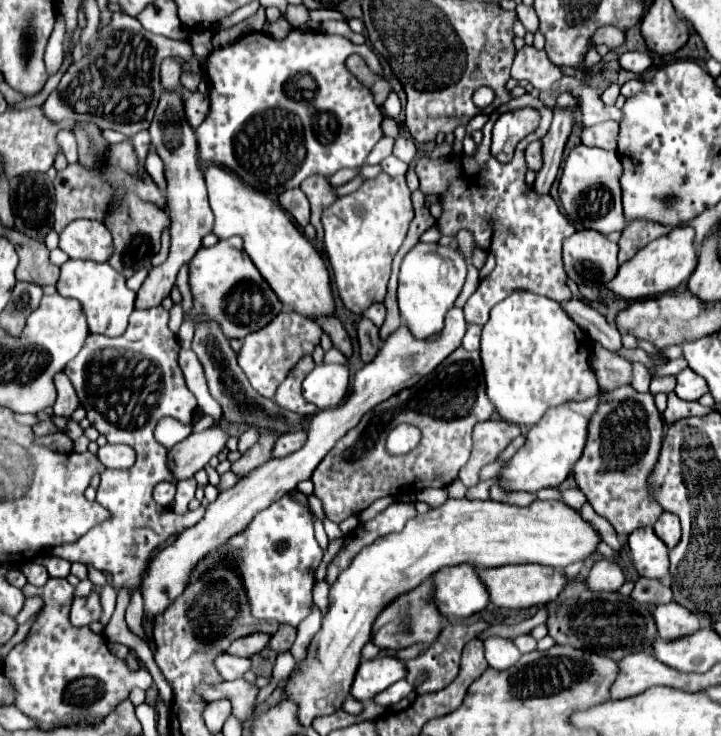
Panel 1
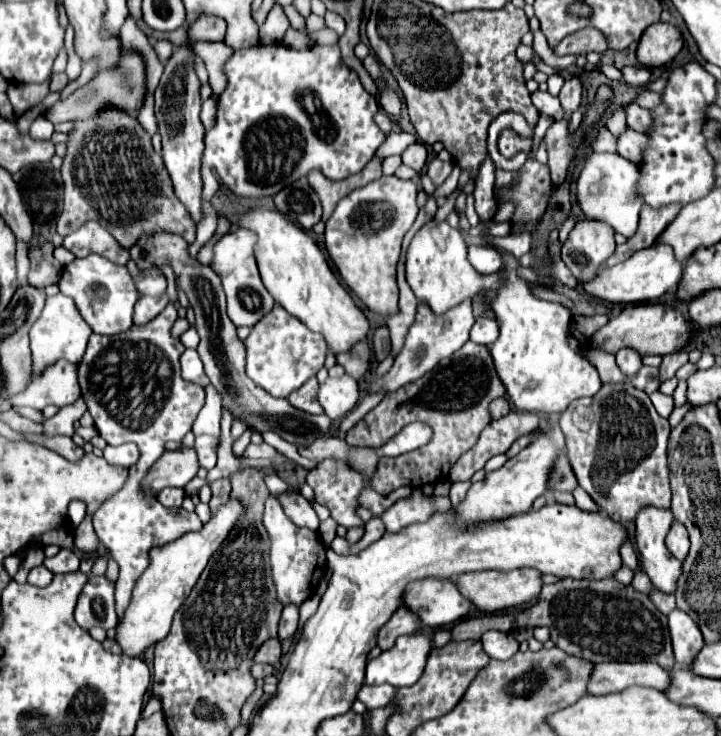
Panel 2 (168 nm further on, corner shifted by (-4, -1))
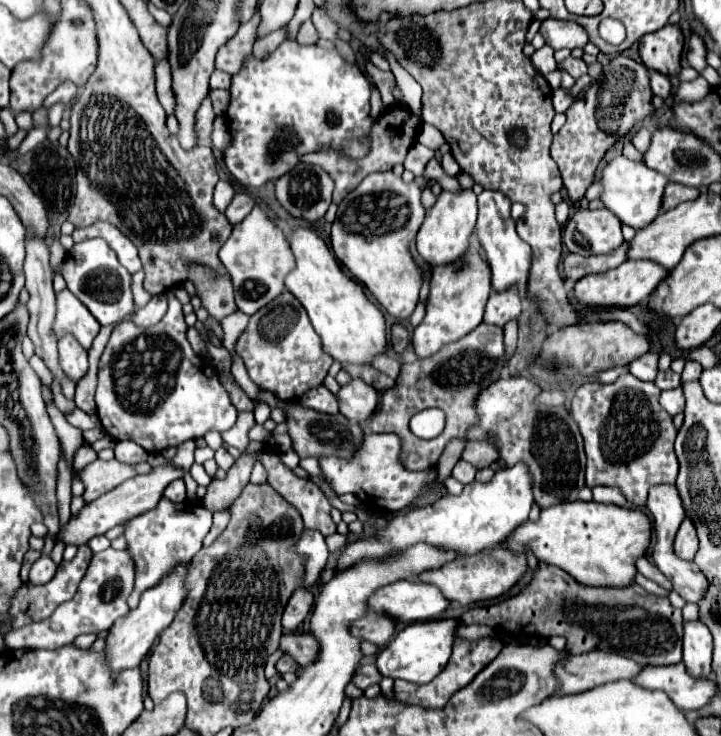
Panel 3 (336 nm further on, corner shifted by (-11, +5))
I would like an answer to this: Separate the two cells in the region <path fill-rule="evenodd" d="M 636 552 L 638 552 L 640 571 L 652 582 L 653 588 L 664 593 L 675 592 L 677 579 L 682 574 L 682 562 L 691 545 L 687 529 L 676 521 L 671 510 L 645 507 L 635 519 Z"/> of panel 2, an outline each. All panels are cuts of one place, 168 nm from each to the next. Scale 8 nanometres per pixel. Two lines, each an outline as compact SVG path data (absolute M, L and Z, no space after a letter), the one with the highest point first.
M645 507L638 512L635 519L636 552L638 552L640 571L643 572L652 582L653 588L664 593L675 592L677 579L682 574L682 562L669 553L666 548L665 537L670 526L675 521L671 510L657 509L657 507Z
M673 521L668 534L665 537L666 548L669 553L677 557L681 562L685 559L691 545L687 529L679 521Z

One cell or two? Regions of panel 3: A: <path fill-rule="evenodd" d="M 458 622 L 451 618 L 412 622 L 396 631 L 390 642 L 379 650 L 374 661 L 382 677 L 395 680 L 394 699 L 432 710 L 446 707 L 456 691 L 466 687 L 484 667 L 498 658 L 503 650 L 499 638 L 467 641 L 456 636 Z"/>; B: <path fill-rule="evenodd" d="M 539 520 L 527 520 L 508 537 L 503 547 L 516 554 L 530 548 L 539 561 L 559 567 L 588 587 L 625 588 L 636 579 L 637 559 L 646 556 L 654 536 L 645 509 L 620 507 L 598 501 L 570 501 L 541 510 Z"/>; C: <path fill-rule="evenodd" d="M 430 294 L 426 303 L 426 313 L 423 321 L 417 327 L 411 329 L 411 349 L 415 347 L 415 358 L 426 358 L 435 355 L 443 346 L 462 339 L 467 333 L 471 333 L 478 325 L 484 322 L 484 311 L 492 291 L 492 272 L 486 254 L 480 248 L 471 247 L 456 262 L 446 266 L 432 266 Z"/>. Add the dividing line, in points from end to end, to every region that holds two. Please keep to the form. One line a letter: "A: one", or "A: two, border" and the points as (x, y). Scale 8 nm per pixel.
A: two, border (456, 636), (446, 665), (433, 678), (426, 683), (395, 680)
B: one
C: one

